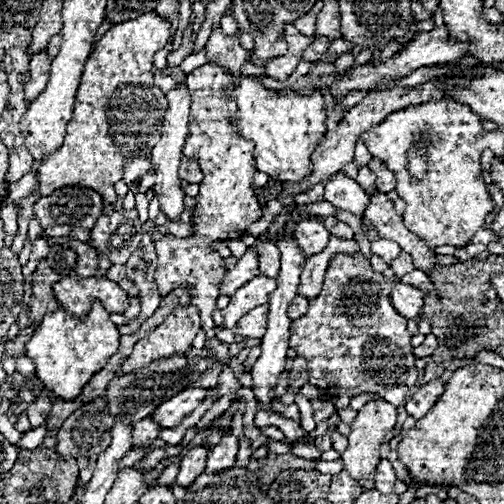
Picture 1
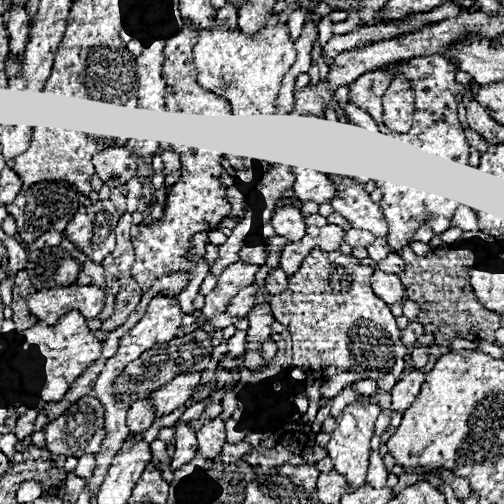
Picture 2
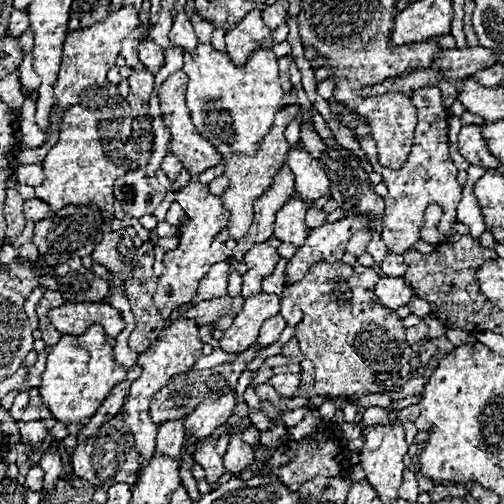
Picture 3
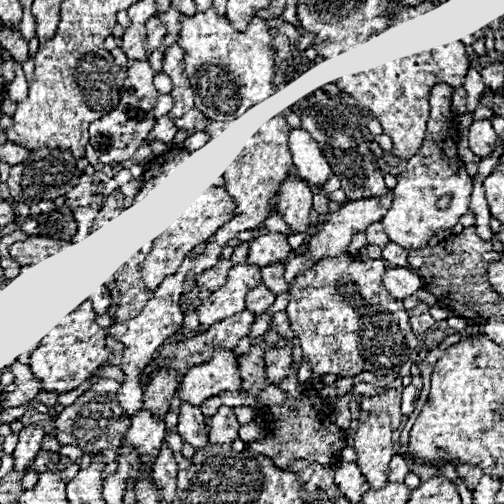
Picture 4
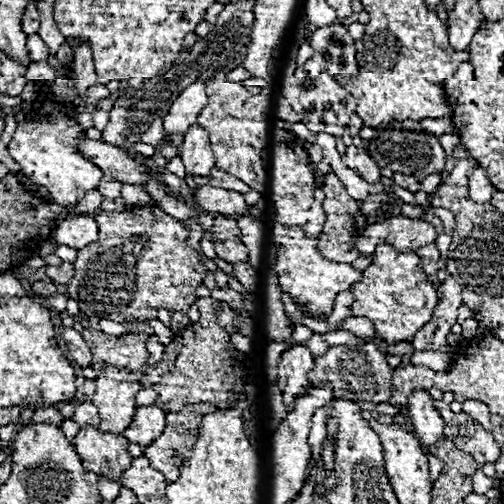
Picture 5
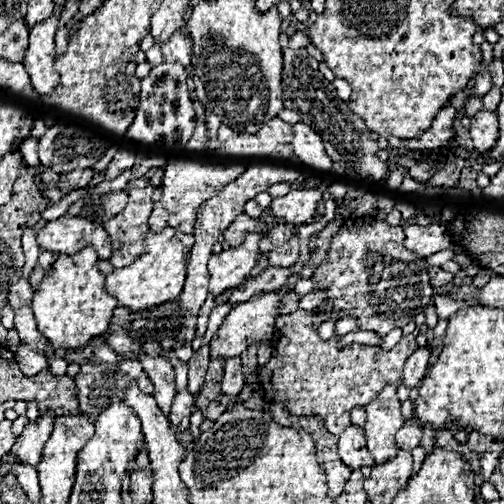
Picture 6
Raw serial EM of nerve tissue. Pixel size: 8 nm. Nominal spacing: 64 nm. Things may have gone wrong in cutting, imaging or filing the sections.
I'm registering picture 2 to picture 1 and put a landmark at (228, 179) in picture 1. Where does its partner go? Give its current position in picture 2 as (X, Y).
(202, 175)

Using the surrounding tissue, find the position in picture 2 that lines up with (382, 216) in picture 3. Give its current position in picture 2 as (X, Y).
(378, 217)

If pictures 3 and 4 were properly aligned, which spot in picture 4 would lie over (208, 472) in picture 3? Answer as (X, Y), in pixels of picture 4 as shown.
(193, 447)

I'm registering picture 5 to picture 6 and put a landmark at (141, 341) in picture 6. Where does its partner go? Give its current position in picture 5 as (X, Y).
(321, 328)

